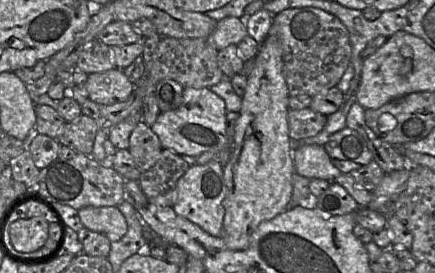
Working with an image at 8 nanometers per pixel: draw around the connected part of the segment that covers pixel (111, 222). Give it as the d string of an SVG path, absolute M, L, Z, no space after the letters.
M87 206L78 210L84 228L105 235L110 242L117 242L127 232L127 223L117 207Z

